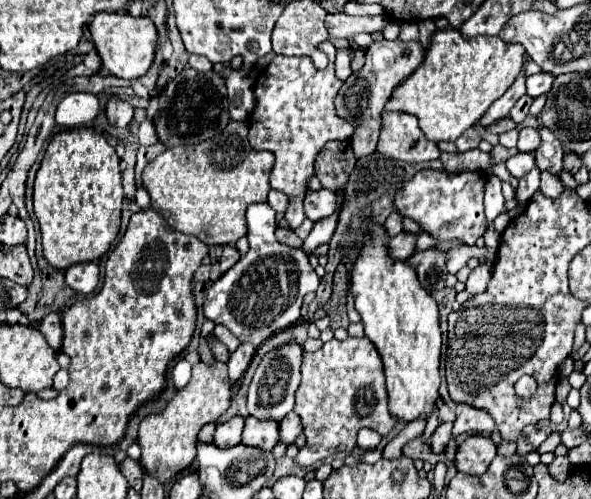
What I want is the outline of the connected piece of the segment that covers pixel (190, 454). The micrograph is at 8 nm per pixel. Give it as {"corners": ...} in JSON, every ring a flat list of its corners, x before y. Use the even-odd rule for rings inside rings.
{"corners":[[215,361,213,365,197,363,193,365,193,377,189,385,171,399,171,403,157,415,149,415,139,425,137,443,141,445,139,463,145,473,153,475,157,481,167,483,179,471,187,469,197,457,197,433,203,425,215,423,229,407,231,401,231,381,227,377,227,365]]}

